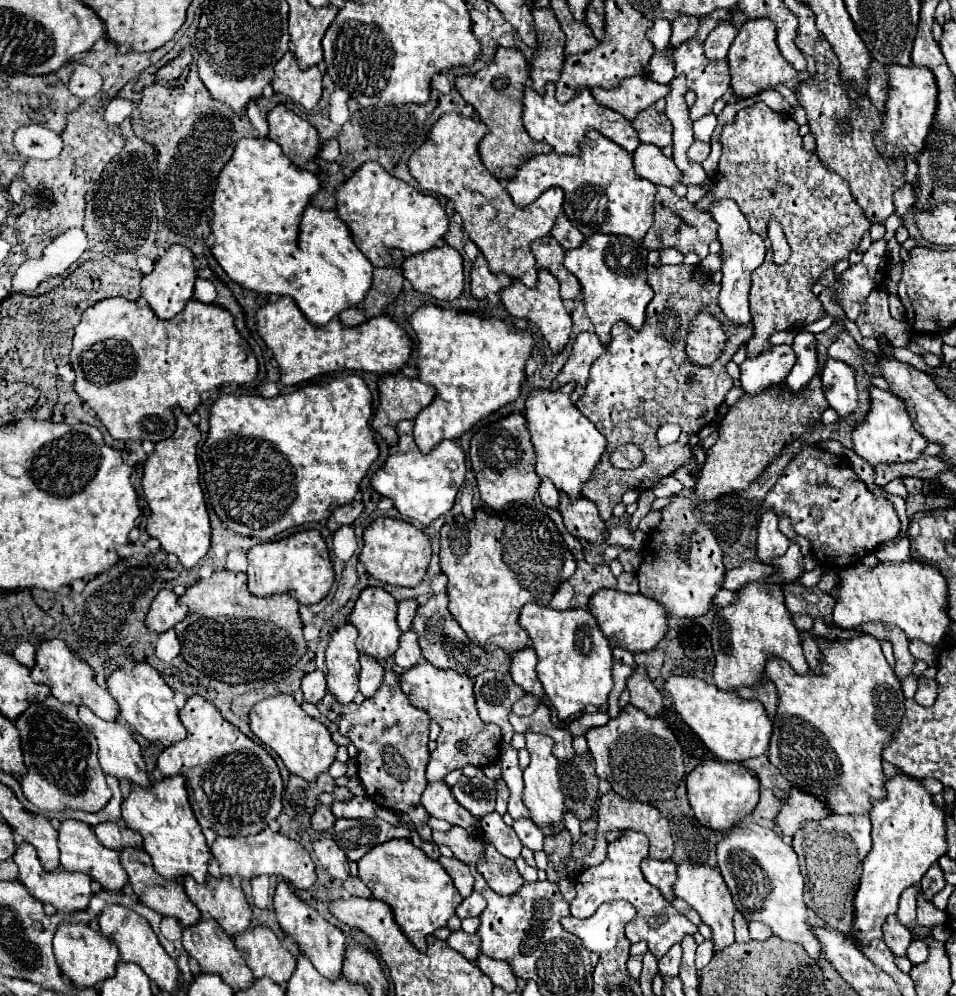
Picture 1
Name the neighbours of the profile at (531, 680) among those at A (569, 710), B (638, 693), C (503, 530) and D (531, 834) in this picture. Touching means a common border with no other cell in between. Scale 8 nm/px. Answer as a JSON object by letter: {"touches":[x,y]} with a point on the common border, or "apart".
{"A":{"touches":[542,685]},"B":"apart","C":{"touches":[520,649]},"D":"apart"}

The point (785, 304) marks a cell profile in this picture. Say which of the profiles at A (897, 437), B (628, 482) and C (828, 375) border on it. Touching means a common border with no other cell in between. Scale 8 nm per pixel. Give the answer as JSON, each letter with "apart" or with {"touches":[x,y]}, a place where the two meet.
{"A":"apart","B":{"touches":[751,334]},"C":"apart"}

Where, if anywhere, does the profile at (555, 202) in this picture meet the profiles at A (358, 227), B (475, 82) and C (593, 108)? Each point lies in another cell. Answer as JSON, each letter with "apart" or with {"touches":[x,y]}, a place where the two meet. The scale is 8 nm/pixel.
{"A":{"touches":[425,192]},"B":{"touches":[480,155]},"C":"apart"}

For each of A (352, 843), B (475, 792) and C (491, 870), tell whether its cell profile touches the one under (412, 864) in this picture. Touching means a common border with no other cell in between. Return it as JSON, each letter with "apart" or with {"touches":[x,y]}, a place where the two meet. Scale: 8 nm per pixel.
{"A":{"touches":[379,844]},"B":"apart","C":"apart"}

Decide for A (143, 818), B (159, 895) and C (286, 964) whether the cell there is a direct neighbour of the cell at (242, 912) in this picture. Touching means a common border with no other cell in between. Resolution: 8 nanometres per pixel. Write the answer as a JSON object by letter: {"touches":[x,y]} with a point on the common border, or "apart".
{"A":{"touches":[195,880]},"B":{"touches":[189,897]},"C":{"touches":[242,932]}}

